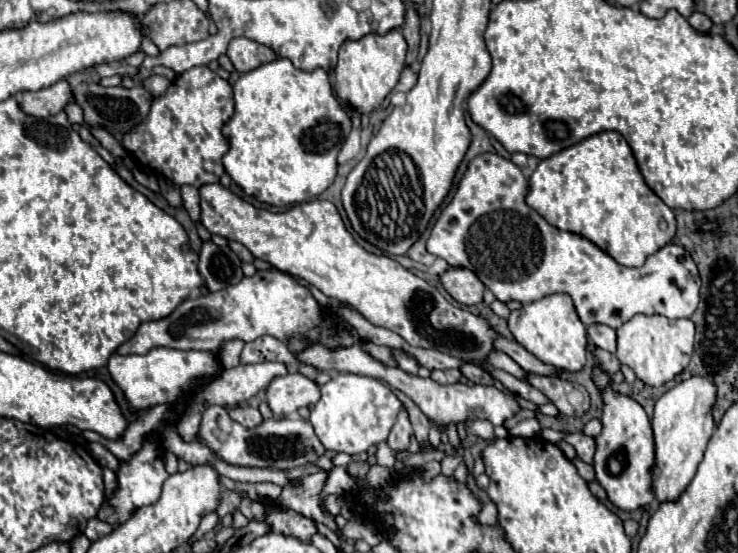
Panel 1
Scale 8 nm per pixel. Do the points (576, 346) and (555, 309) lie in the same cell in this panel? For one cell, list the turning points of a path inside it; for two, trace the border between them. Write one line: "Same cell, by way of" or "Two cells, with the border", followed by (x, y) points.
Same cell, by way of (569, 325)

